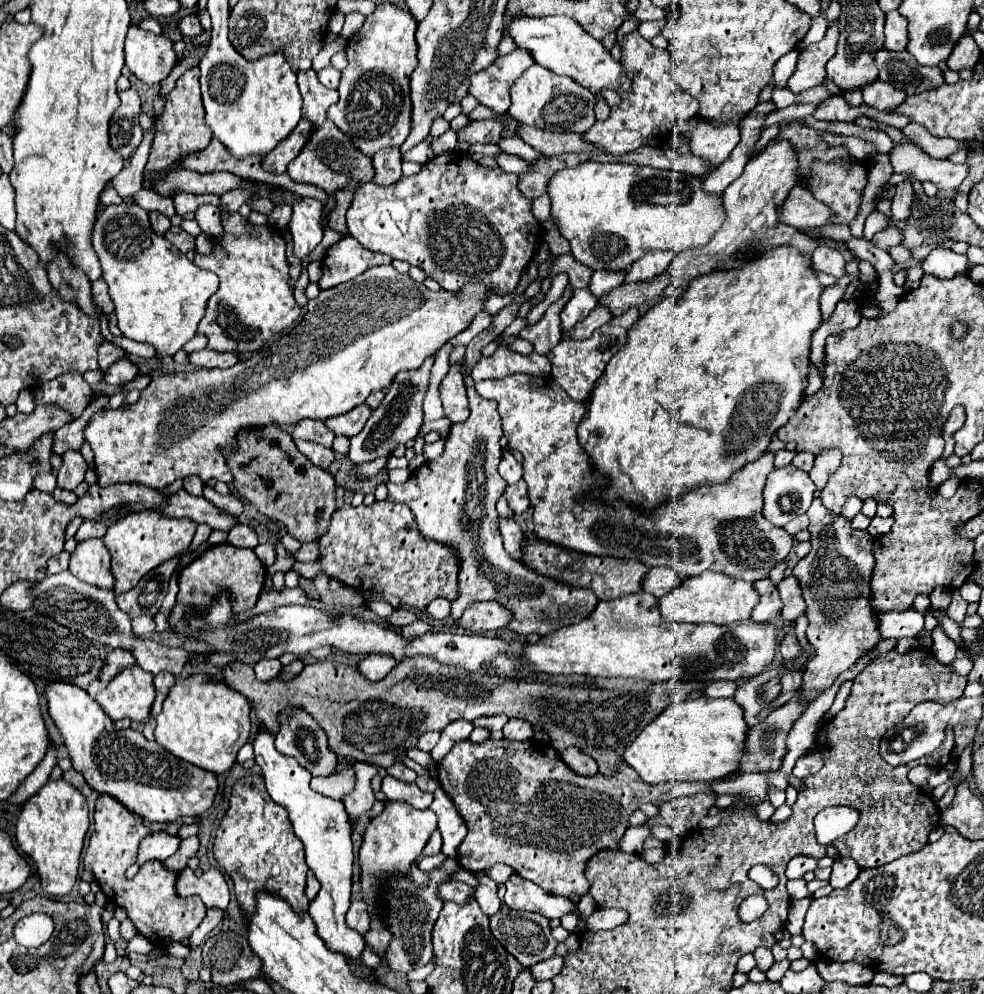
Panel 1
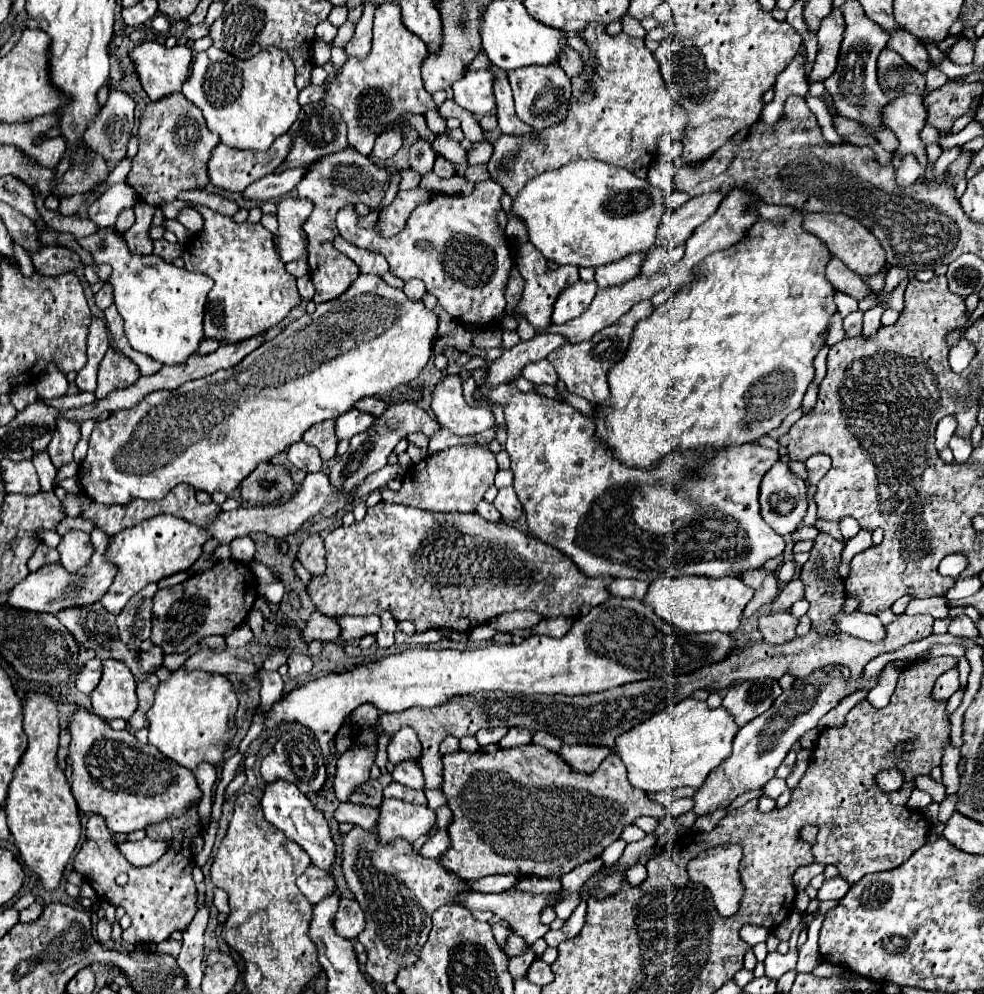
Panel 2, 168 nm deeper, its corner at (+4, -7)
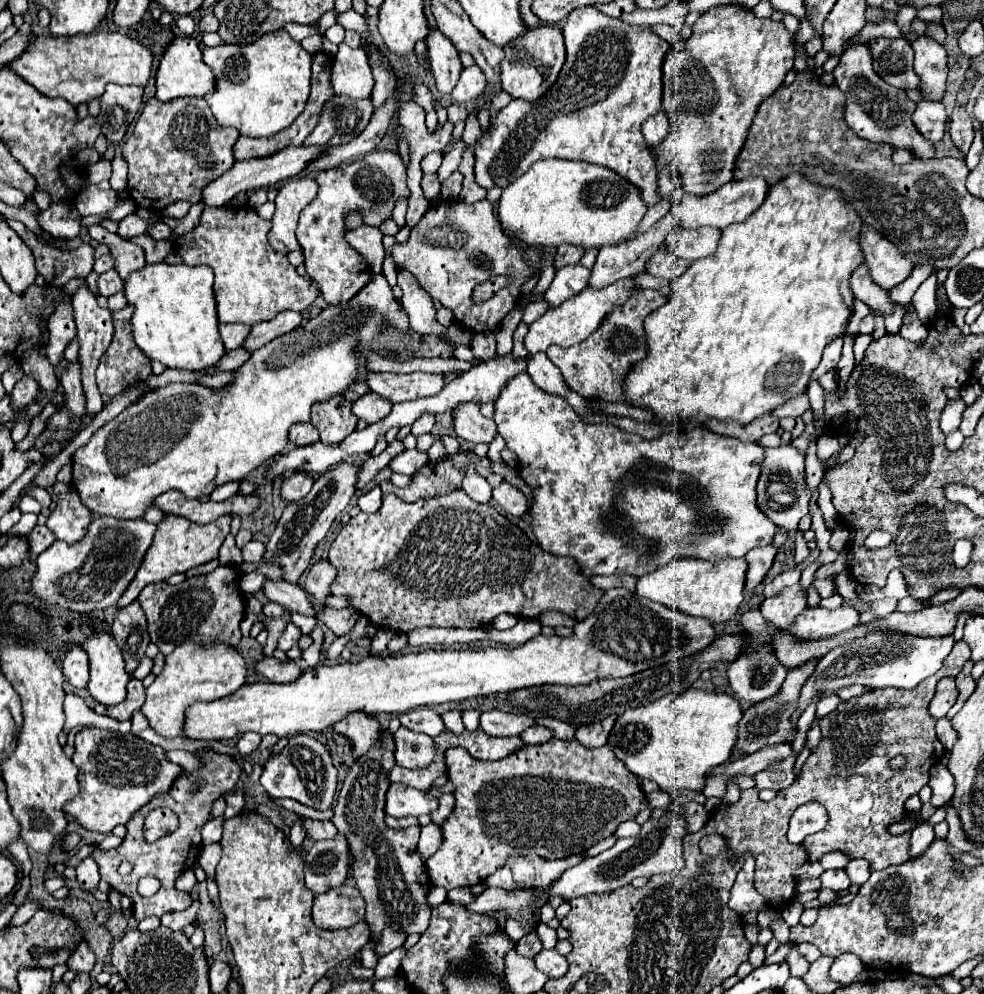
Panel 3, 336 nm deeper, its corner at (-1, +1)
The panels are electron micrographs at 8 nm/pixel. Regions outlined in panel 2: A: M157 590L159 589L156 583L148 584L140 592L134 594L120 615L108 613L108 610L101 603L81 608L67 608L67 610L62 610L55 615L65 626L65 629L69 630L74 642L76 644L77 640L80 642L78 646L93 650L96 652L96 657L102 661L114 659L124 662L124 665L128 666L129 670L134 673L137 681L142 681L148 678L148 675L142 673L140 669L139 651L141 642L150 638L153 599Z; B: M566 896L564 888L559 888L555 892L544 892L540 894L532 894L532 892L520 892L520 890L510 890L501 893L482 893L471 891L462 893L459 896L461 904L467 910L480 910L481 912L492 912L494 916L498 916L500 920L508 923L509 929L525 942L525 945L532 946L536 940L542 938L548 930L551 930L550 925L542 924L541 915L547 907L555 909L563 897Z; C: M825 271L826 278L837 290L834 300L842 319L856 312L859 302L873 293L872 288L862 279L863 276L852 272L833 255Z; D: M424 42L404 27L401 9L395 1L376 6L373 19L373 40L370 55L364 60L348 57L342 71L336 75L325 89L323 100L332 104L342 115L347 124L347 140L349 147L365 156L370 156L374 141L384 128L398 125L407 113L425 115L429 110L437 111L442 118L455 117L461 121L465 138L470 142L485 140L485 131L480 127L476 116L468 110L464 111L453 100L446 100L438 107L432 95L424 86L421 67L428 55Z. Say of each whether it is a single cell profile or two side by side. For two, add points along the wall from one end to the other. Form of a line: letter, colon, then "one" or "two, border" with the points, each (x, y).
A: two, border (116, 615), (114, 622), (119, 639), (129, 649), (138, 652)
B: one
C: two, border (837, 291), (846, 293), (858, 303)
D: one

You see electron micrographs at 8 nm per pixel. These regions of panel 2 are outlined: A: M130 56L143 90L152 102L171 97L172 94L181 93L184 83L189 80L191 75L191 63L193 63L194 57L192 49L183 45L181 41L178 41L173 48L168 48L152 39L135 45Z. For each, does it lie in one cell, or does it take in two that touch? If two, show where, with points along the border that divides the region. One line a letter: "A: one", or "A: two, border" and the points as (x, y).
A: one

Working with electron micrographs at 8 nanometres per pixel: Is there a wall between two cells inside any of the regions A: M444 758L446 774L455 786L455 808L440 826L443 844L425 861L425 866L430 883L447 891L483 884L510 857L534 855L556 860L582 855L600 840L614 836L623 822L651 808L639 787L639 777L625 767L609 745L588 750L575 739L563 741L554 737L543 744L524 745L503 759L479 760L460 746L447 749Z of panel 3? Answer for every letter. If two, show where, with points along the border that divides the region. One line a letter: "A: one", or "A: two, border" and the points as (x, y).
A: one

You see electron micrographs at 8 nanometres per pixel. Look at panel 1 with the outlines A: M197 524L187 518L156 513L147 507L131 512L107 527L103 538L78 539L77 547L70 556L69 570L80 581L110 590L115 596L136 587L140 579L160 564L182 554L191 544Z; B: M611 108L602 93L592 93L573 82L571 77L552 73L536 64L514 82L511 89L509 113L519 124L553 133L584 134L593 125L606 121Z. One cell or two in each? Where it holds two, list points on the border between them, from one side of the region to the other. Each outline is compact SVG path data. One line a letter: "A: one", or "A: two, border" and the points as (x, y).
A: two, border (103, 538), (102, 542), (110, 555), (111, 572), (115, 579), (113, 591)
B: two, border (593, 93), (596, 100), (593, 115), (597, 120)

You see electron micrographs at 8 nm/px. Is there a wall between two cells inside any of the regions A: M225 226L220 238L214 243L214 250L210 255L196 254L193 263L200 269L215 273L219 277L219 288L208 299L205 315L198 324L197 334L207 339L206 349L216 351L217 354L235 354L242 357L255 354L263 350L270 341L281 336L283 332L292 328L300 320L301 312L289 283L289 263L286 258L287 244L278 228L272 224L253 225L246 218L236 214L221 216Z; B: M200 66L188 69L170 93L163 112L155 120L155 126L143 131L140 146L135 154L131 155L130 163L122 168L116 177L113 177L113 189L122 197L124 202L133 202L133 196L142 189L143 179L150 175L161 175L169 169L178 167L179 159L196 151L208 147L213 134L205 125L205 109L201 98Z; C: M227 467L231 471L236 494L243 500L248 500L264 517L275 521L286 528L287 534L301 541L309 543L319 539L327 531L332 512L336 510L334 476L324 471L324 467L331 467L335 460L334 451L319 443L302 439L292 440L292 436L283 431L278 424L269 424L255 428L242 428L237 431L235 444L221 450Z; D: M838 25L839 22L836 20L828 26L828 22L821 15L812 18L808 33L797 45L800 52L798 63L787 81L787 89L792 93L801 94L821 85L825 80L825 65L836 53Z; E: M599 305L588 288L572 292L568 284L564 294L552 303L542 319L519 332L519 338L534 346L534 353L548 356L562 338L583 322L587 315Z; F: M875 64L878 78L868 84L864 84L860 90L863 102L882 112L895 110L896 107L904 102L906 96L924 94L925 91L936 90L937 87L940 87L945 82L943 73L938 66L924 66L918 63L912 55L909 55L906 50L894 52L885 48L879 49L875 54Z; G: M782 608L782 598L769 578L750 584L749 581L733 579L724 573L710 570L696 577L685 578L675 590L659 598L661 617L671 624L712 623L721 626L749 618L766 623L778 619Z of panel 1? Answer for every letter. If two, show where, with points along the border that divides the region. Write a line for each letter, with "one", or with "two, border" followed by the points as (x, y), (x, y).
A: one
B: two, border (155, 126), (153, 141), (150, 145), (147, 163), (143, 171), (146, 176)
C: two, border (295, 440), (294, 443), (297, 450), (313, 464), (322, 468)
D: two, border (829, 26), (820, 40), (808, 44), (799, 51)
E: two, border (573, 292), (559, 313), (560, 330), (565, 335)
F: two, border (878, 78), (891, 83), (907, 95)
G: two, border (753, 584), (759, 600), (751, 611), (751, 617)

